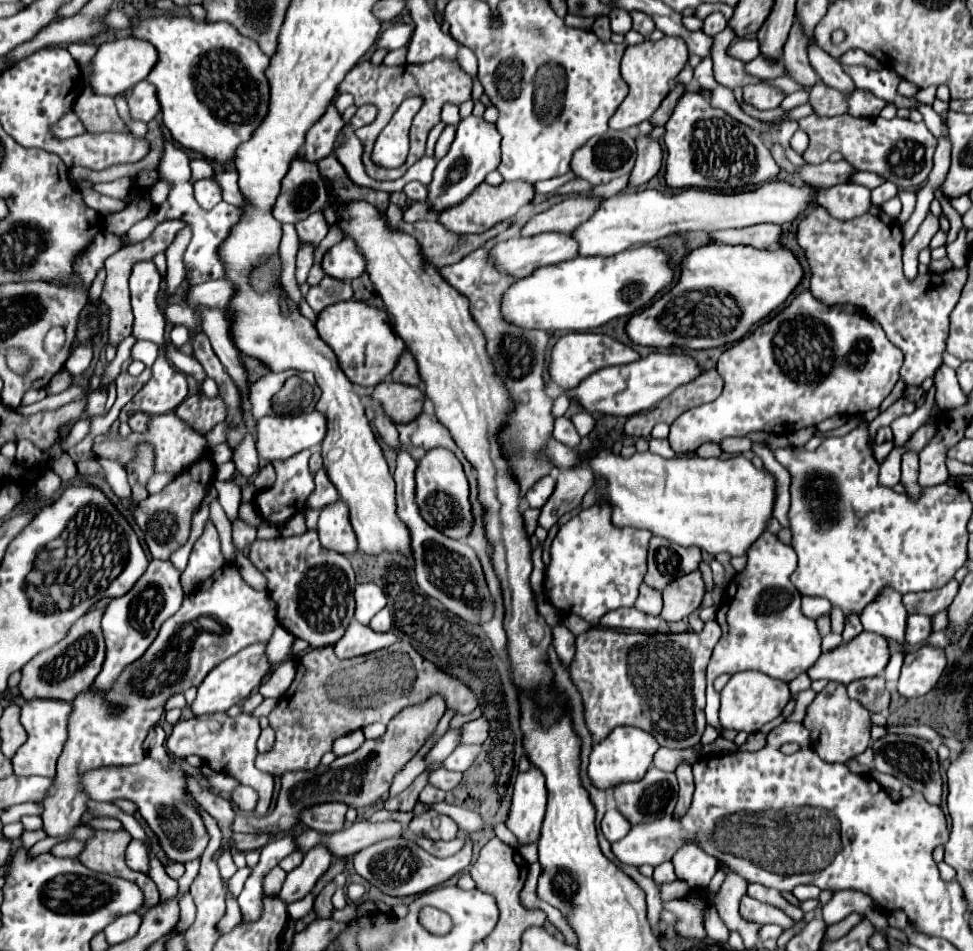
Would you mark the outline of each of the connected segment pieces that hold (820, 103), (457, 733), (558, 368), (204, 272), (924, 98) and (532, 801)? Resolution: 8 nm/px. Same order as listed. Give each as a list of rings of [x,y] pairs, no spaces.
[[[822,80],[816,82],[816,86],[810,90],[810,104],[816,114],[822,116],[834,116],[834,114],[846,114],[848,104],[842,92],[826,86]]]
[[[460,728],[448,730],[448,732],[438,740],[438,744],[430,750],[430,754],[426,756],[426,762],[430,764],[430,762],[446,760],[446,758],[452,754],[452,750],[460,744],[460,736],[462,736],[462,730],[460,730]]]
[[[570,332],[564,334],[556,340],[556,344],[552,346],[552,354],[550,354],[550,366],[548,366],[548,374],[550,380],[556,382],[558,386],[562,386],[564,390],[574,388],[578,382],[582,382],[582,378],[590,376],[592,372],[606,368],[606,366],[614,366],[614,364],[628,364],[638,360],[640,354],[630,348],[628,344],[622,344],[606,334],[594,334],[594,332]]]
[[[164,142],[164,150],[162,150],[162,158],[160,158],[160,164],[158,164],[158,174],[162,176],[162,180],[166,180],[170,184],[170,194],[168,198],[160,204],[158,212],[151,215],[141,221],[138,221],[127,232],[131,243],[137,243],[145,240],[150,236],[152,230],[158,226],[158,224],[169,219],[184,220],[190,228],[192,228],[192,240],[182,256],[182,262],[184,262],[184,268],[186,268],[186,276],[184,276],[184,282],[188,284],[198,284],[198,282],[208,282],[208,280],[218,280],[224,276],[224,270],[222,270],[222,264],[218,262],[218,244],[222,242],[222,238],[226,238],[226,234],[230,232],[230,226],[234,226],[240,218],[240,208],[234,208],[226,202],[220,202],[216,204],[212,210],[204,210],[198,206],[198,202],[194,200],[192,196],[192,186],[190,186],[190,166],[188,166],[188,156],[186,152],[172,144],[172,142]]]
[[[929,86],[924,88],[924,90],[918,90],[916,94],[914,94],[914,100],[918,100],[923,104],[930,104],[932,105],[936,99],[936,91],[937,87]]]
[[[536,766],[526,772],[518,772],[514,784],[512,806],[506,826],[516,834],[520,846],[536,842],[540,838],[540,826],[546,810],[546,786],[544,776]]]

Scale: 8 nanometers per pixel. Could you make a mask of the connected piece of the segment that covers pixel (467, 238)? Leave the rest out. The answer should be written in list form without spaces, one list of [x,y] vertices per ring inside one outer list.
[[[390,204],[390,210],[386,212],[386,222],[392,230],[399,230],[408,236],[414,236],[416,242],[420,244],[420,250],[422,250],[422,258],[434,266],[434,268],[442,268],[442,266],[448,266],[448,264],[454,264],[454,262],[460,262],[466,254],[470,254],[470,250],[476,250],[478,246],[482,246],[486,240],[494,238],[496,234],[500,234],[502,230],[506,230],[506,222],[482,232],[482,234],[454,234],[450,230],[446,230],[440,222],[436,220],[422,220],[422,222],[407,223],[402,219],[402,208]]]

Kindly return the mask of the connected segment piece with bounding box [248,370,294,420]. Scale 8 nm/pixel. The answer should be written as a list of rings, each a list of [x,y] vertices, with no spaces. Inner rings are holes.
[[[293,370],[280,373],[271,372],[250,384],[250,388],[248,388],[248,400],[252,404],[252,416],[254,416],[254,420],[258,420],[258,418],[262,418],[266,414],[274,414],[272,412],[272,396],[282,388],[285,380],[291,377],[293,372]]]

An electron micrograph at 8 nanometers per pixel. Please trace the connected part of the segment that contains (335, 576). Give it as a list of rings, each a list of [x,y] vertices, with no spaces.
[[[316,530],[300,536],[254,540],[248,554],[250,562],[264,574],[268,594],[278,606],[280,624],[312,648],[336,644],[354,618],[354,570],[344,554],[322,548]]]

